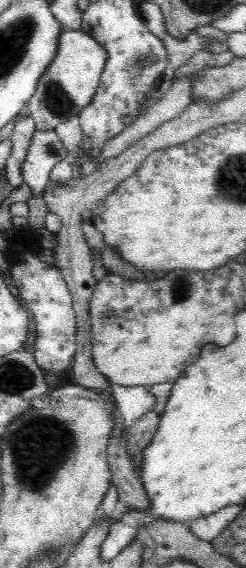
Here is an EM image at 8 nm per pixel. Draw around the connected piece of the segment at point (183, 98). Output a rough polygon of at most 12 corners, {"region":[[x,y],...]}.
{"region":[[175,77],[170,89],[95,157],[118,157],[192,103],[192,77]]}

